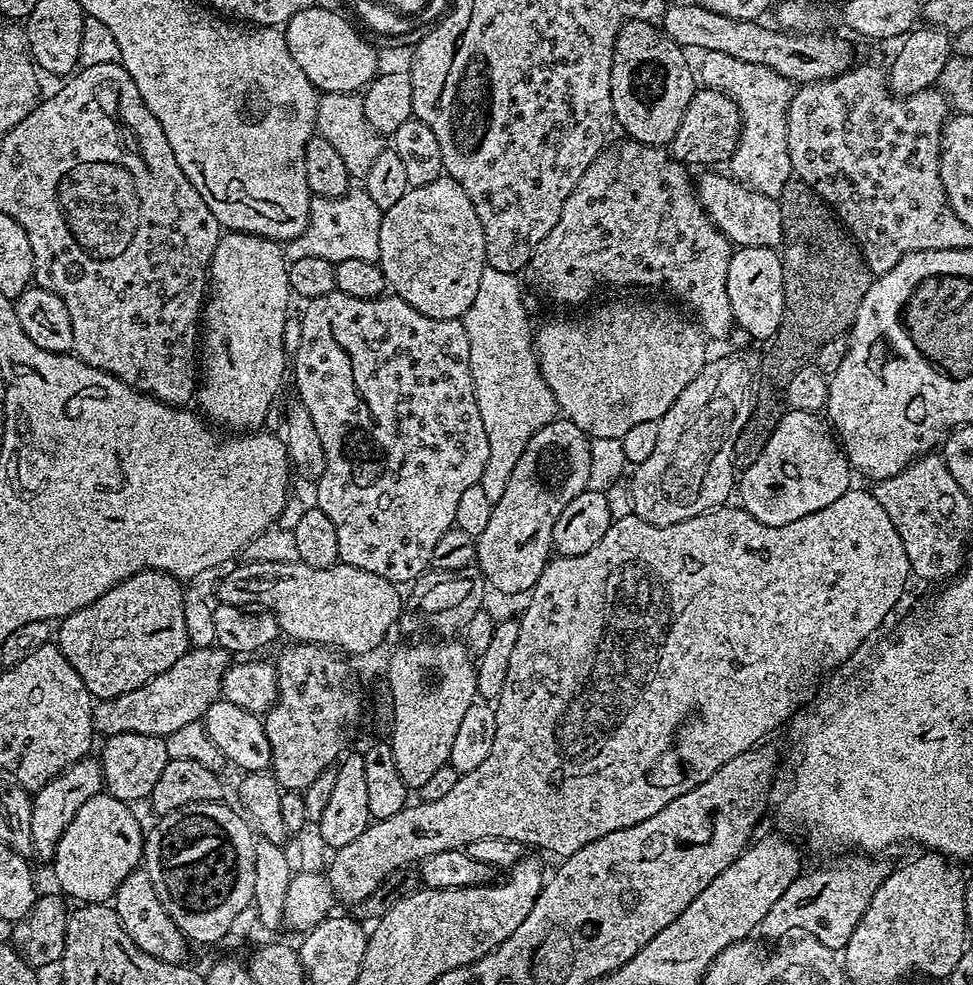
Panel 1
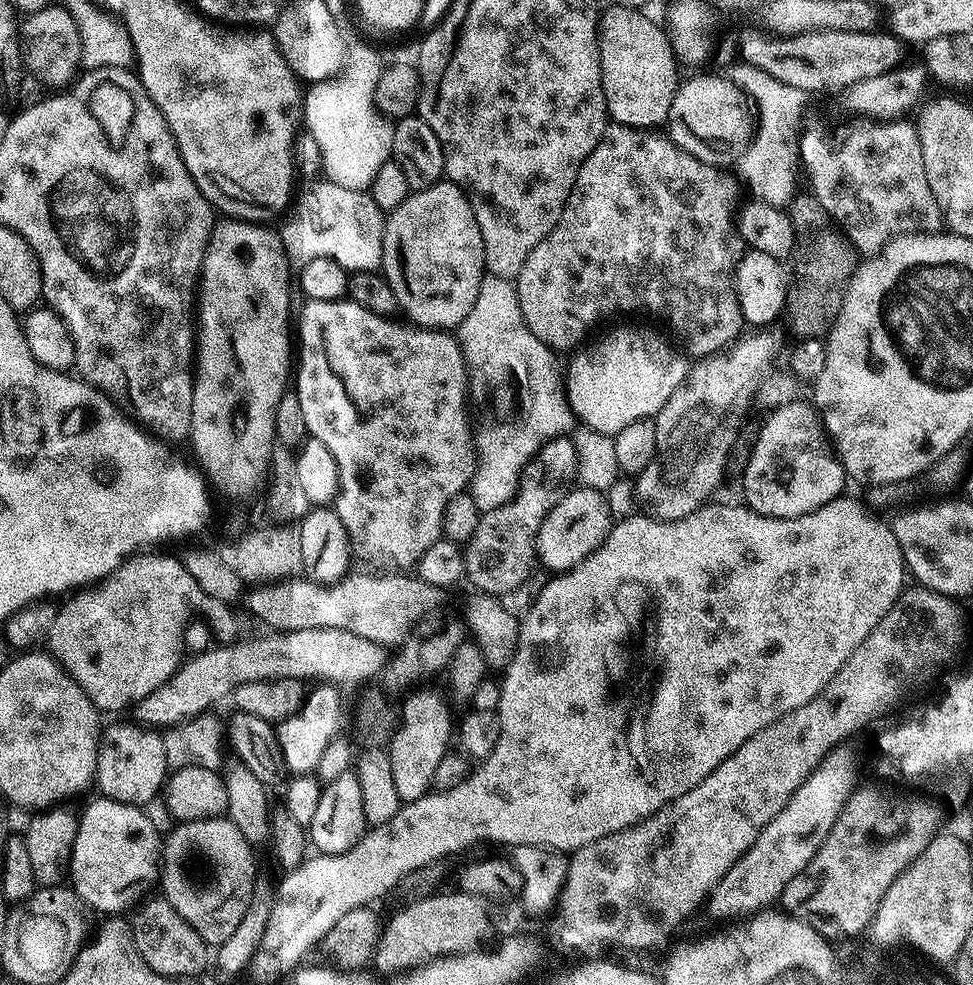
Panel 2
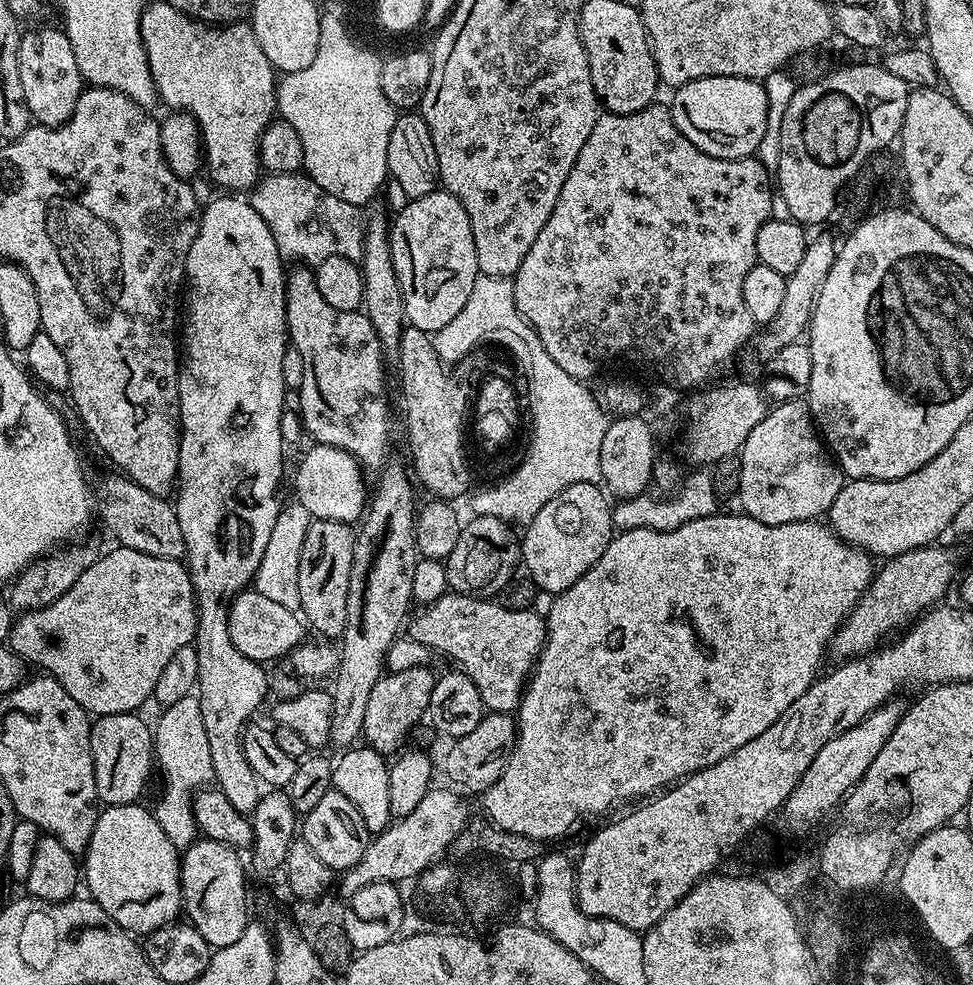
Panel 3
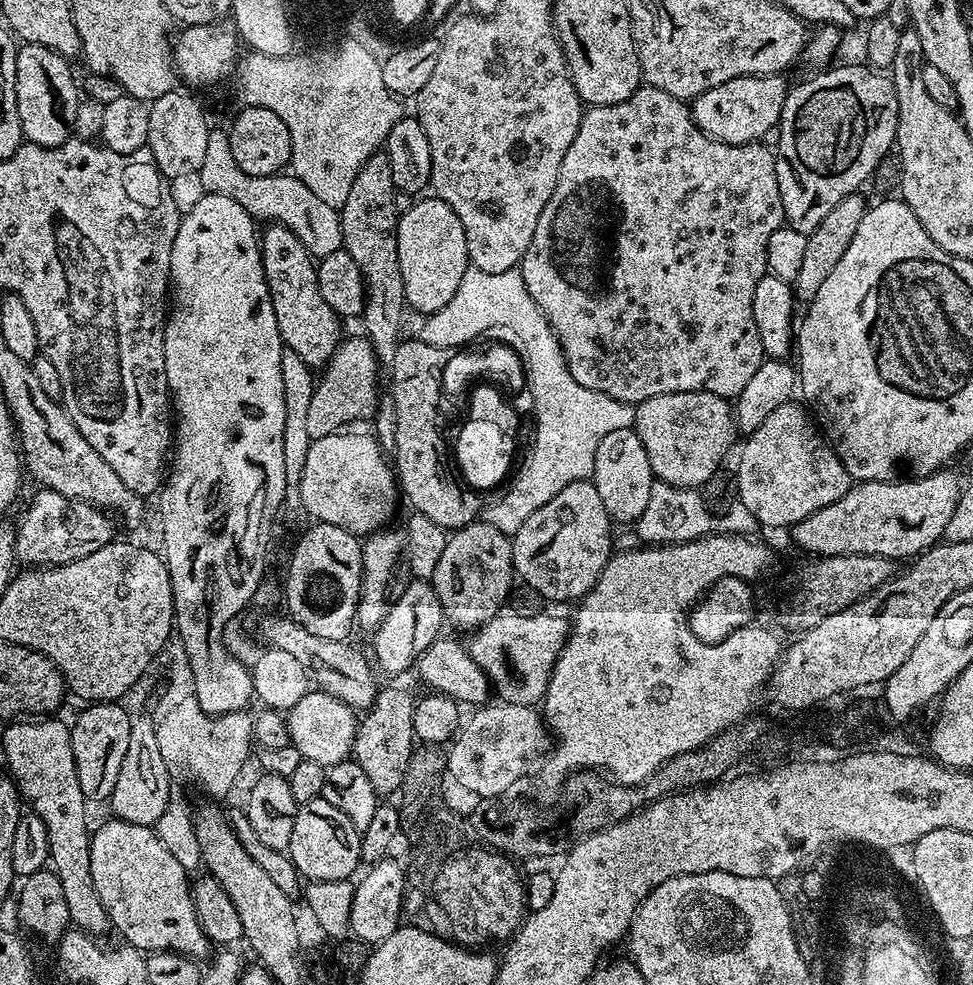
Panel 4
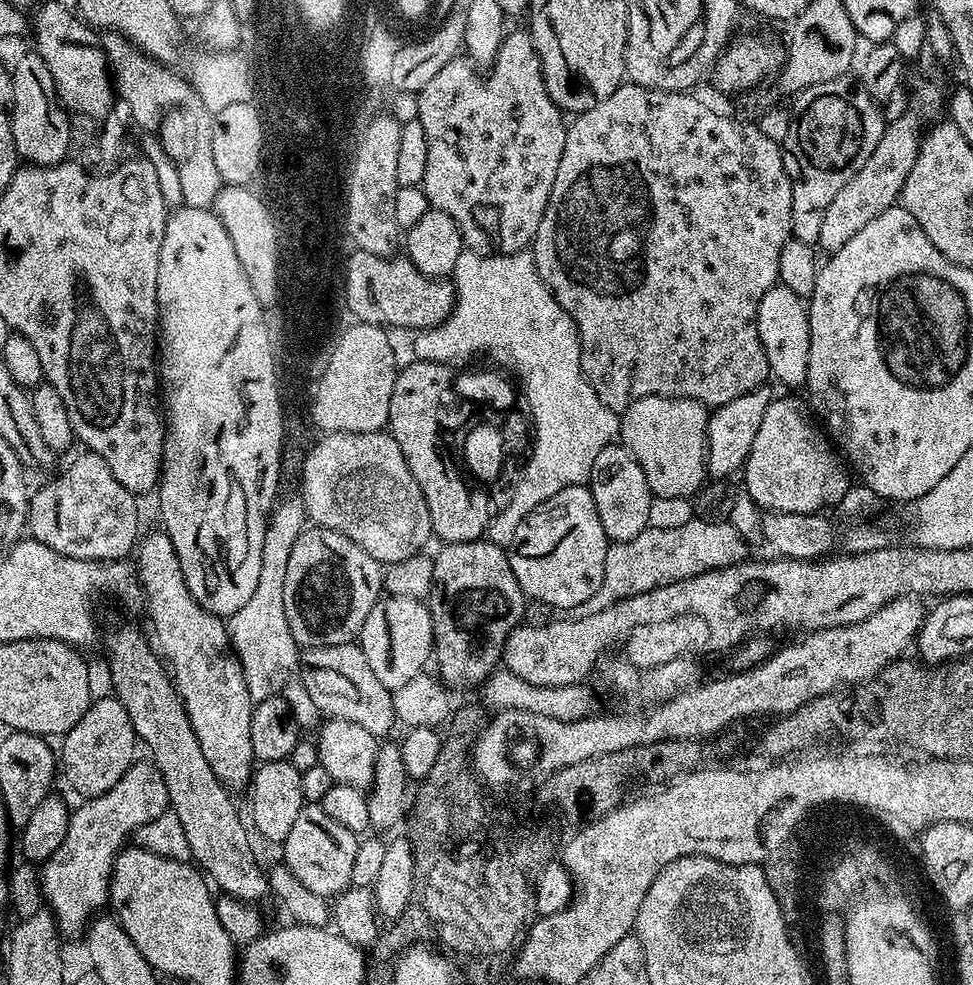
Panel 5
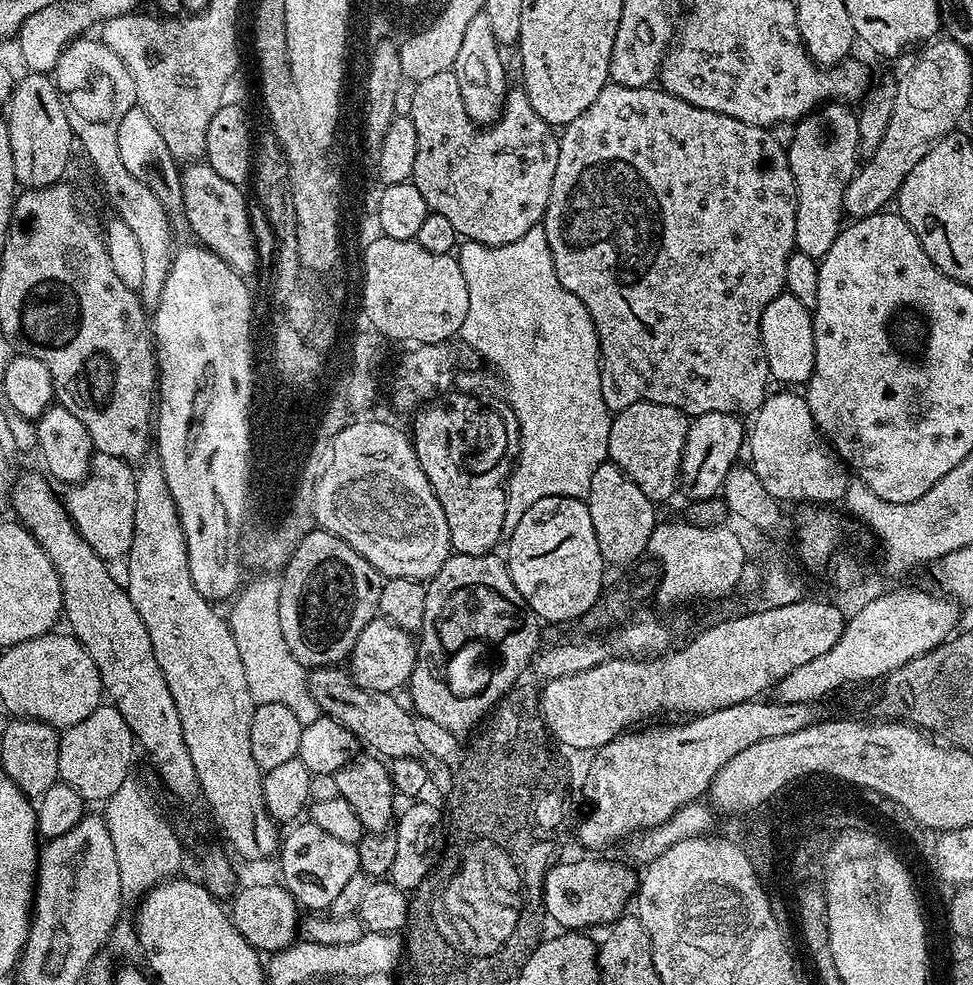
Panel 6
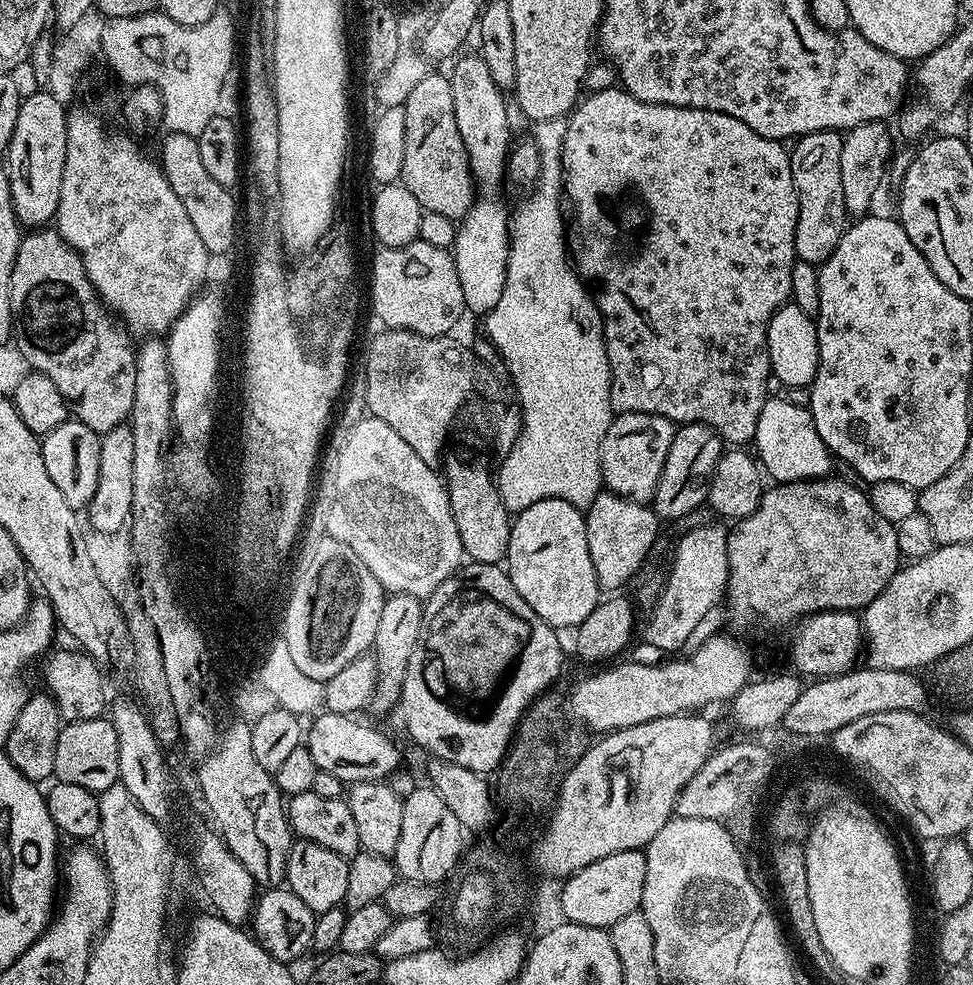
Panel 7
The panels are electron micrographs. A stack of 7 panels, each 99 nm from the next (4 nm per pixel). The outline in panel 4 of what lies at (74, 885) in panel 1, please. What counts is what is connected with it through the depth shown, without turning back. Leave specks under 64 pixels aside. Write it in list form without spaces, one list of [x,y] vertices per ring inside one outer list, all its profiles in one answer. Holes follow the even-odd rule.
[[[109,819],[109,824],[104,824],[100,829],[92,832],[92,849],[90,850],[90,874],[94,878],[94,890],[98,890],[98,898],[102,898],[102,906],[106,906],[108,918],[113,929],[117,928],[121,932],[123,939],[127,943],[133,944],[135,948],[139,948],[145,954],[154,952],[180,952],[184,956],[193,958],[201,958],[210,949],[210,941],[204,934],[204,930],[200,925],[200,918],[196,913],[196,903],[193,900],[193,885],[188,884],[189,869],[182,866],[179,856],[170,854],[170,850],[166,850],[166,846],[158,838],[158,834],[147,824],[127,824],[125,820]]]

